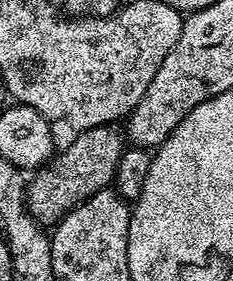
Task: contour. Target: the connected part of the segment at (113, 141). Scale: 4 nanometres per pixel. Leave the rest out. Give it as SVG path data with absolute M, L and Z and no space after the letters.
M118 126L94 127L78 132L69 149L58 152L46 165L30 176L27 188L27 212L44 225L60 223L77 205L98 191L108 190L115 182L117 165L125 150L125 135Z

